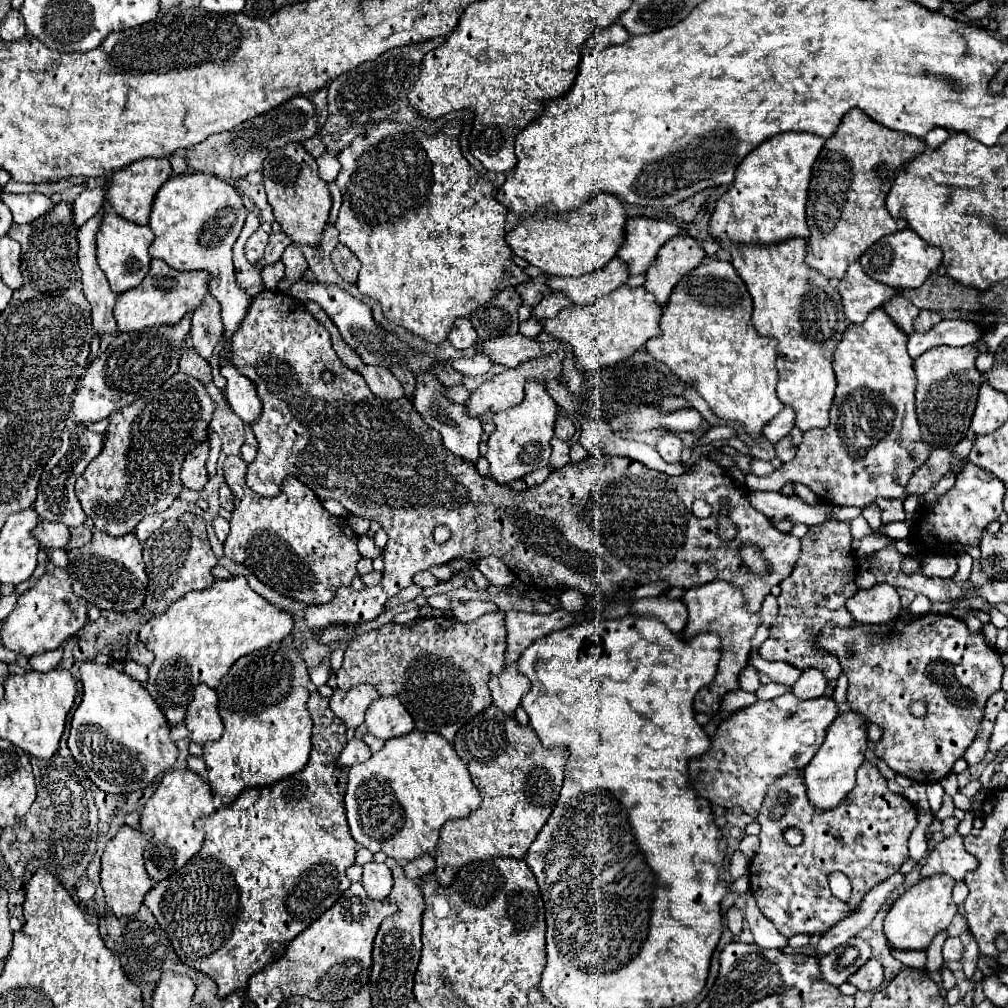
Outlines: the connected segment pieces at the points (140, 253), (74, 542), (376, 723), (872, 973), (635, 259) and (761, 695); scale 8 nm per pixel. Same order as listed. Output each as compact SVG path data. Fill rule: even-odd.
M115 212L105 214L103 224L97 232L97 262L105 272L109 286L115 294L123 294L129 288L143 282L151 264L151 256L147 254L147 248L151 246L151 242L153 242L153 232L149 230L149 226L133 224Z
M77 526L77 528L71 528L71 540L69 540L69 546L67 550L73 550L73 548L81 548L89 542L93 534L85 528L85 526Z
M381 696L367 708L365 726L369 734L381 740L389 740L409 734L415 728L415 722L397 696Z
M871 958L853 976L849 976L849 984L853 984L857 990L875 990L881 982L883 982L883 966L875 958Z
M645 216L629 218L627 220L627 240L623 242L617 256L629 266L631 276L643 274L655 260L659 248L669 238L681 232L683 230L679 226L663 222L663 220L653 220Z
M771 682L771 684L761 684L761 688L755 692L755 696L757 696L757 700L775 700L787 692L791 692L791 688Z

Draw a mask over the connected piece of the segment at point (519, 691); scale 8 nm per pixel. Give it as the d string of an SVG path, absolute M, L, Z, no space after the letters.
M515 662L505 664L499 676L489 678L489 690L493 696L493 704L509 716L521 704L521 698L523 694L529 692L529 688L531 688L531 682L523 674L517 672Z

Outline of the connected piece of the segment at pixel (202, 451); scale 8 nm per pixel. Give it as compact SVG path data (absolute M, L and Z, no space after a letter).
M201 442L201 446L197 446L195 450L191 450L185 456L185 462L181 466L181 482L191 488L191 490L203 490L203 486L207 484L207 454L209 454L209 444Z

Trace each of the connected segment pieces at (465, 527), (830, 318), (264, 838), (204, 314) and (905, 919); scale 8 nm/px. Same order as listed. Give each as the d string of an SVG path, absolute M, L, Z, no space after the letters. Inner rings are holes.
M265 290L253 298L241 328L233 336L233 364L255 384L263 402L263 412L253 422L253 432L259 446L257 458L249 464L245 476L249 488L261 496L275 496L279 494L281 480L295 476L297 480L305 482L305 486L309 486L319 500L339 500L351 514L377 520L389 536L383 552L381 582L363 590L353 590L347 586L337 590L331 602L307 606L305 622L313 628L335 624L359 626L371 622L385 612L385 602L391 596L413 584L415 572L447 564L455 558L477 562L485 556L503 558L509 570L519 576L523 584L541 592L575 588L585 596L595 592L609 596L619 590L623 580L645 584L665 578L671 582L671 586L689 590L691 586L721 578L737 584L749 610L759 612L769 590L775 584L781 584L793 572L793 564L801 552L801 540L779 532L769 518L751 508L749 502L745 502L745 488L737 486L719 464L707 460L705 456L699 458L693 472L679 478L651 470L631 458L587 456L581 462L571 462L559 470L553 470L543 484L523 492L515 492L493 482L489 476L481 476L475 464L469 464L445 450L439 432L421 420L409 398L381 400L373 396L361 374L339 362L331 348L327 328L319 324L301 302L291 300L291 296L283 294L281 290ZM323 372L331 372L333 380L325 382ZM699 498L711 504L711 516L705 520L691 512L691 504ZM721 498L729 500L729 516L739 528L737 538L731 542L723 542L717 536L715 516L721 510ZM437 524L447 524L451 530L451 538L445 544L437 544L433 540L433 528ZM739 540L747 540L763 552L765 560L769 562L767 576L753 576L743 564L733 564L731 568L721 570L721 558L715 558L715 554L721 556L723 546L739 546Z
M789 238L767 246L729 244L731 264L753 298L753 326L761 336L777 338L777 396L797 414L795 426L803 432L825 428L837 378L831 366L835 346L847 328L839 292L817 270L805 264L807 242Z
M311 692L307 708L313 718L313 748L307 766L277 784L247 788L235 802L203 818L203 848L181 870L157 882L145 896L145 906L169 934L181 962L209 974L219 986L219 998L245 990L253 974L279 960L287 944L309 928L311 922L331 908L351 886L345 870L355 862L357 844L345 820L343 796L347 788L347 768L337 766L337 758L347 744L345 724L331 712L329 700L319 692Z
M207 296L205 302L195 310L193 314L193 326L191 326L191 338L193 338L193 348L211 364L213 350L223 334L223 322L221 322L221 312L219 304L215 298Z
M937 874L937 876L923 878L919 884L903 892L885 916L883 930L887 942L899 950L925 950L931 944L933 936L945 930L951 924L953 916L957 914L957 906L951 898L953 884L955 884L953 878L945 874Z

